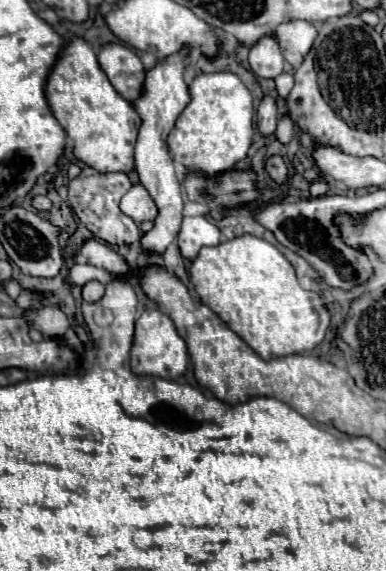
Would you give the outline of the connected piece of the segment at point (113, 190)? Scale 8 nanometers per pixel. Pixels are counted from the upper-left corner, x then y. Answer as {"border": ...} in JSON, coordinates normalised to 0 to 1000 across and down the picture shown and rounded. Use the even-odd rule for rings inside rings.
{"border":[[[218,292],[212,303],[181,317],[176,324],[176,352],[197,380],[228,398],[228,405],[249,415],[275,422],[280,429],[342,429],[363,422],[358,394],[311,370],[316,342],[342,327],[326,303],[254,303],[238,292]]]}

